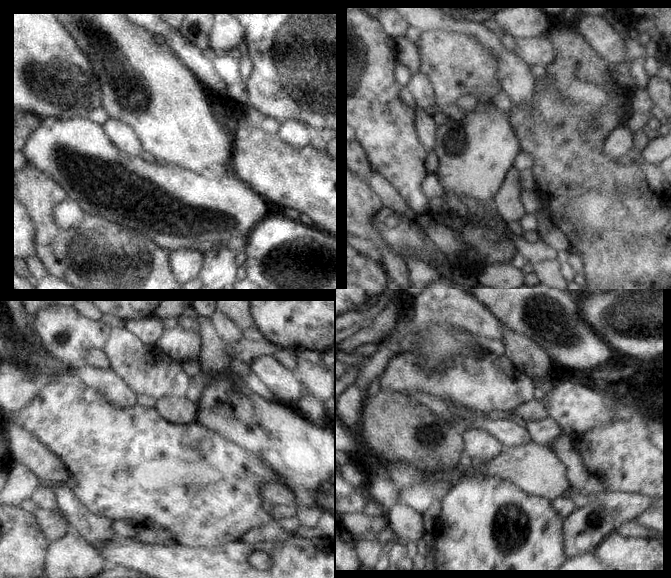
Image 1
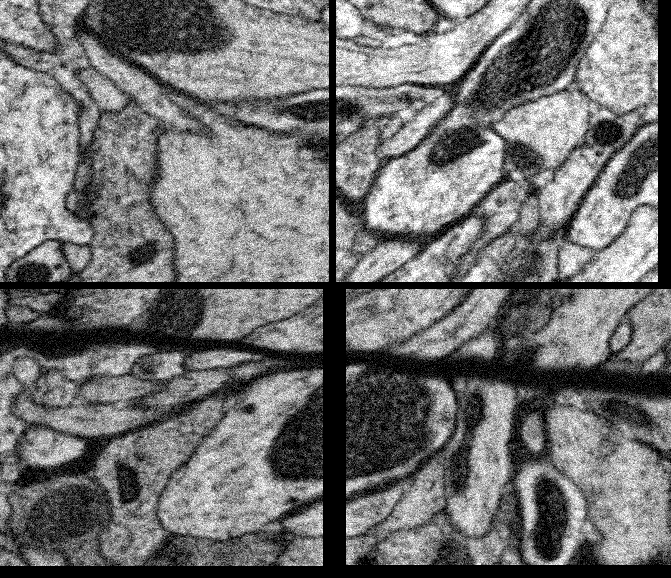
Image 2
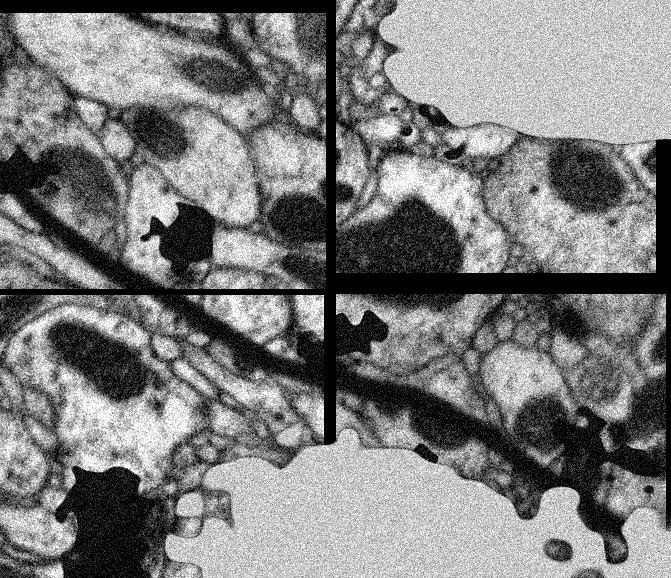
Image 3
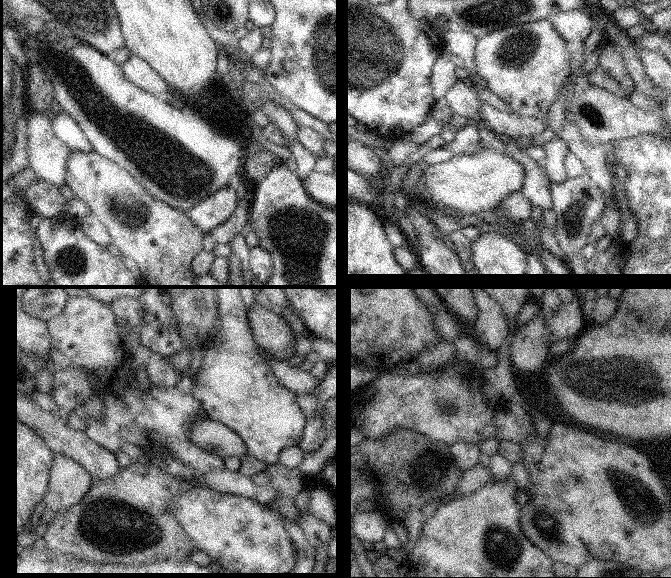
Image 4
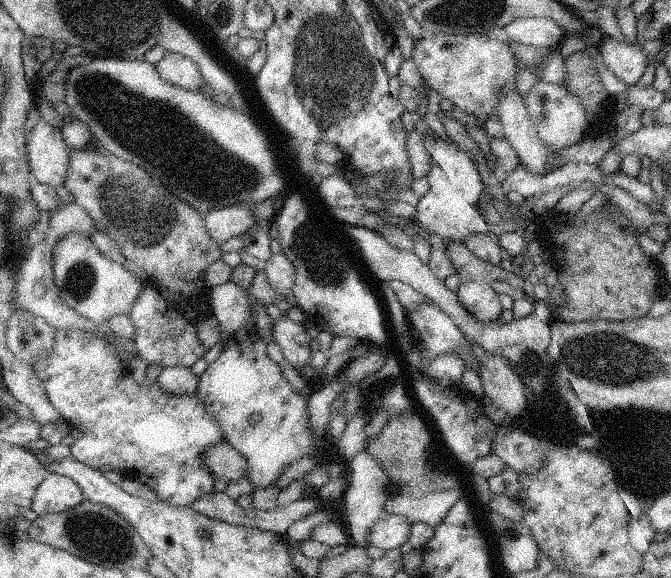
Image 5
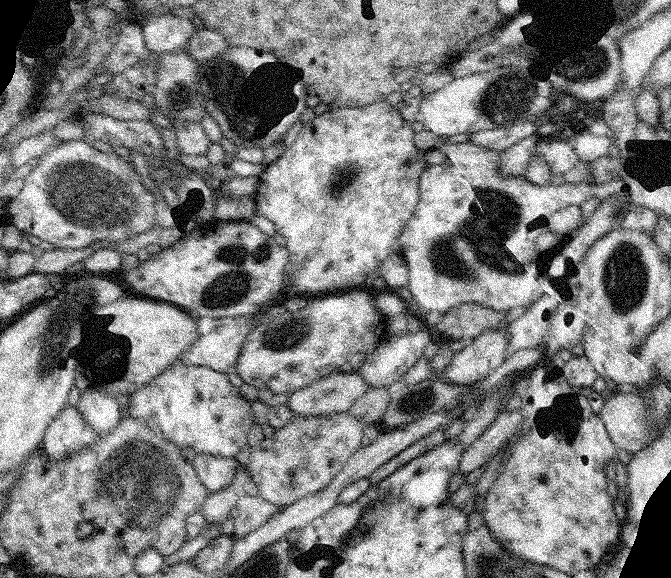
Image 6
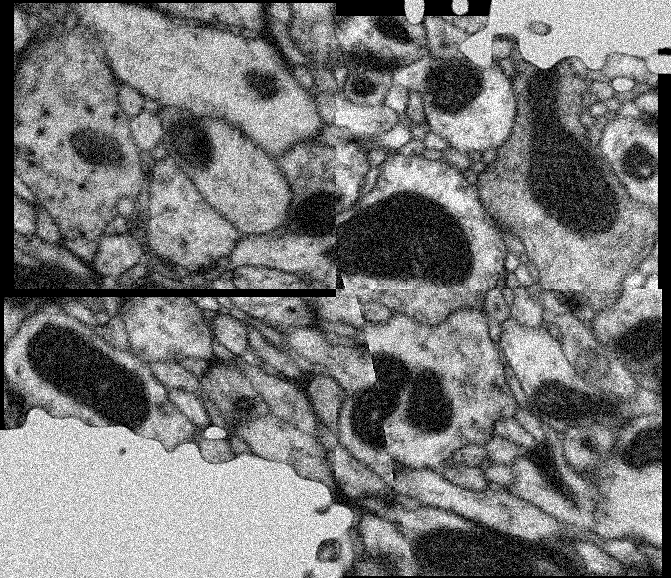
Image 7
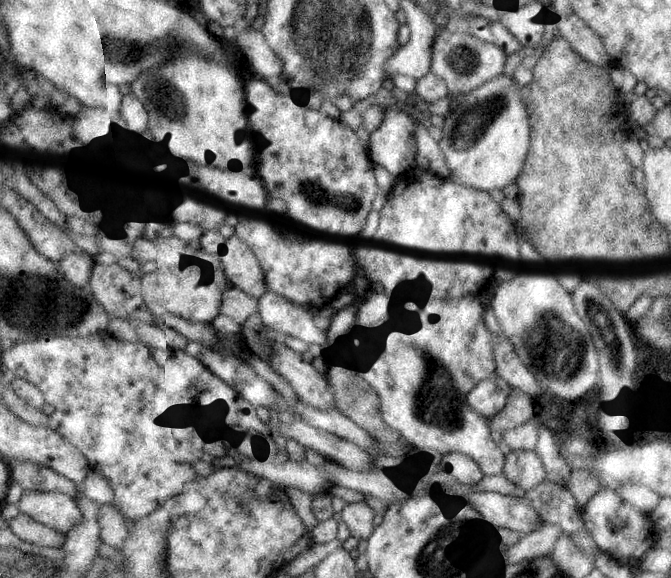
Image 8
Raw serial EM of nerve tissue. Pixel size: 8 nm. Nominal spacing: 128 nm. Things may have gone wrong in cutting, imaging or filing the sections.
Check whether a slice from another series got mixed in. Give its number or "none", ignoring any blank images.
2

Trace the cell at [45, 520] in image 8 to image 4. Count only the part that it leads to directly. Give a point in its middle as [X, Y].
[69, 483]

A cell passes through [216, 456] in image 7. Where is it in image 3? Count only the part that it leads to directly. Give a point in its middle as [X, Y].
[222, 419]

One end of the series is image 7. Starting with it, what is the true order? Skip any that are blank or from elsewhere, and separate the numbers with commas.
7, 3, 6, 8, 1, 5, 4

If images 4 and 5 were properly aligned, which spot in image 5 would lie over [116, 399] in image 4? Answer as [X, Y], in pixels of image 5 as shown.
[115, 427]

